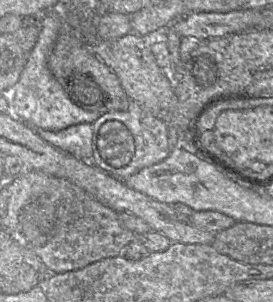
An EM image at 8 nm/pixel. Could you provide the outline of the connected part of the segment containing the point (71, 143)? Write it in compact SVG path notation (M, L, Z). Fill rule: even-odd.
M81 123L59 131L32 128L43 140L59 150L72 154L84 162L93 161L94 163L93 124Z

